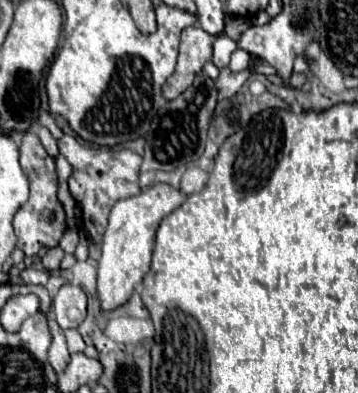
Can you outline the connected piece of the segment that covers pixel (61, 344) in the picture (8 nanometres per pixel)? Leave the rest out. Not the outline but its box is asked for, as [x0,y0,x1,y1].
[49,317,69,373]

